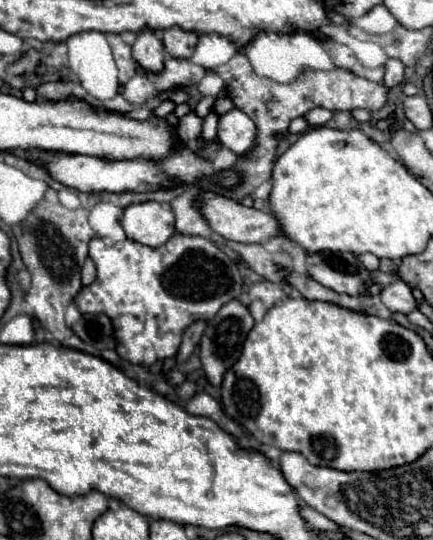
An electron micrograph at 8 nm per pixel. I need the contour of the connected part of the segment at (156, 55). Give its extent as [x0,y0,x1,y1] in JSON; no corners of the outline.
[133,28,165,72]

